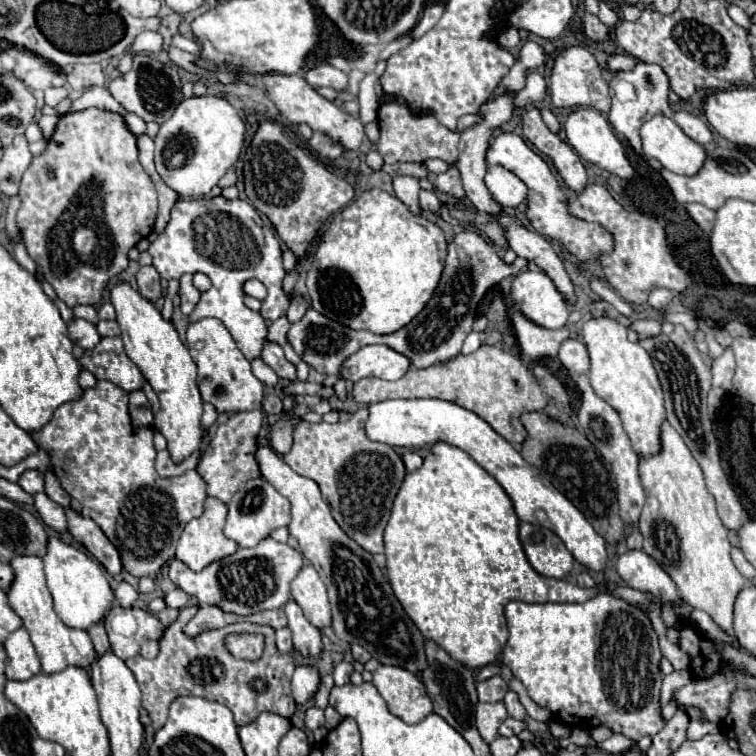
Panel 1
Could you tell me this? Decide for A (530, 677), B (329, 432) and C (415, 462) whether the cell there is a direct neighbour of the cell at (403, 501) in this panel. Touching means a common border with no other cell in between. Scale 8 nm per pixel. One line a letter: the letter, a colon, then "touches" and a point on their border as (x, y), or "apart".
A: touches (561, 602)
B: touches (389, 513)
C: touches (420, 467)

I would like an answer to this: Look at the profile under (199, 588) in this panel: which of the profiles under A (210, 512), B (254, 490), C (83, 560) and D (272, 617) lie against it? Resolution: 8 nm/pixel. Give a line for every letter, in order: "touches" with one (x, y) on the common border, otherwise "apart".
A: touches (206, 565)
B: touches (256, 543)
C: apart
D: touches (263, 610)

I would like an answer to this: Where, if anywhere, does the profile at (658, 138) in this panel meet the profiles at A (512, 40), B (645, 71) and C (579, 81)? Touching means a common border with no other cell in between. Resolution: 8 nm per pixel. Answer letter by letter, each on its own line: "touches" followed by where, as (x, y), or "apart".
A: apart
B: touches (642, 125)
C: apart

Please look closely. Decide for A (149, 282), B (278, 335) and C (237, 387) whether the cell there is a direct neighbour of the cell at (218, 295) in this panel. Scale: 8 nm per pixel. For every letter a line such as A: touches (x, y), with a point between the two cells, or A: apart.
A: touches (156, 270)
B: touches (267, 331)
C: touches (227, 331)

